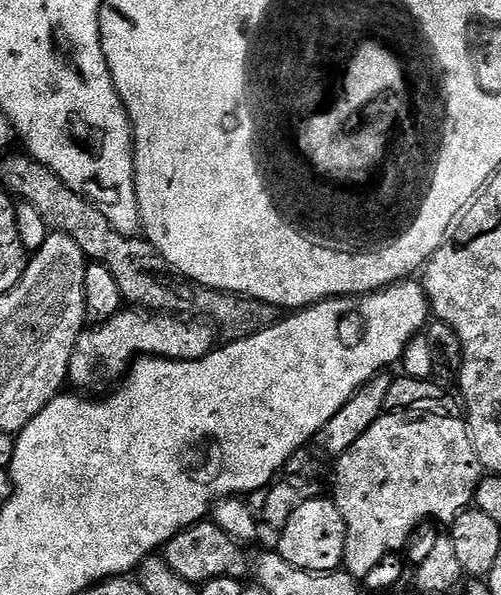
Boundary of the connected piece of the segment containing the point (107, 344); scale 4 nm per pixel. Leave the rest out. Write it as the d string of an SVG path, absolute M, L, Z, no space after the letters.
M121 310L110 319L80 333L68 363L71 383L76 383L80 388L96 388L99 384L116 386L123 381L132 361L141 356L162 356L165 360L201 360L210 351L207 338L183 319L170 314L152 314L147 317L149 320L143 320L135 316L140 314L132 312Z

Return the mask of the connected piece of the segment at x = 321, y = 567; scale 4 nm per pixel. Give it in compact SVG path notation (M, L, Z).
M301 499L296 507L287 513L288 521L280 528L281 544L278 555L291 568L301 568L304 572L337 571L344 562L344 547L348 531L340 509L331 499L304 500Z

